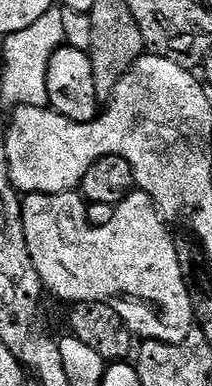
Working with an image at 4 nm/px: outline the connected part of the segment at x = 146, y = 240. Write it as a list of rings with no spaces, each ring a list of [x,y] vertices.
[[[140,190],[131,191],[129,197],[123,203],[119,203],[114,208],[115,216],[108,225],[103,227],[94,227],[87,222],[86,208],[88,204],[82,198],[79,192],[65,191],[60,194],[30,194],[25,196],[22,201],[22,216],[24,217],[24,237],[28,237],[28,253],[32,257],[32,265],[36,265],[36,273],[42,278],[42,286],[47,292],[50,291],[58,299],[63,299],[66,305],[76,303],[103,303],[112,309],[116,309],[116,313],[120,313],[120,317],[124,321],[124,325],[128,328],[131,336],[137,337],[139,340],[155,339],[161,343],[179,343],[190,336],[191,331],[195,330],[194,310],[192,309],[192,301],[190,294],[186,288],[186,283],[182,280],[180,273],[180,261],[178,260],[178,245],[175,236],[170,236],[167,220],[154,203],[150,196]]]

